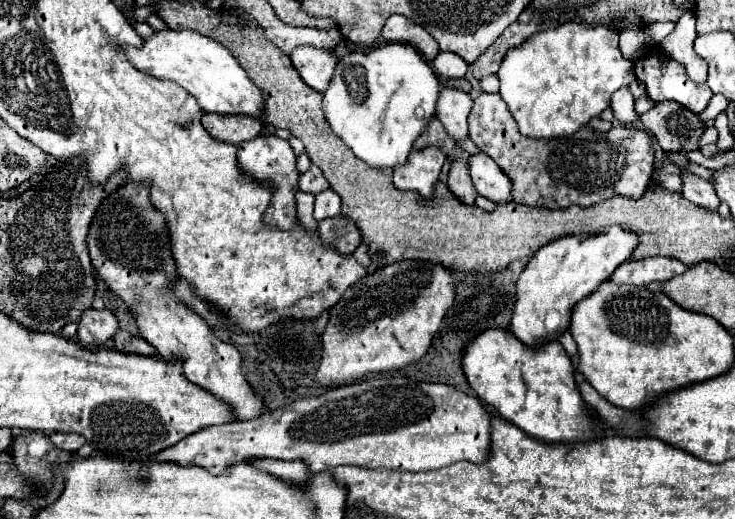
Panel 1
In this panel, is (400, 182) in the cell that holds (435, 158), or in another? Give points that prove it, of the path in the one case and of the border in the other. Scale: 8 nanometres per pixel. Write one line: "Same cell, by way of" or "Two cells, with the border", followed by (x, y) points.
Same cell, by way of (422, 163), (408, 180)

